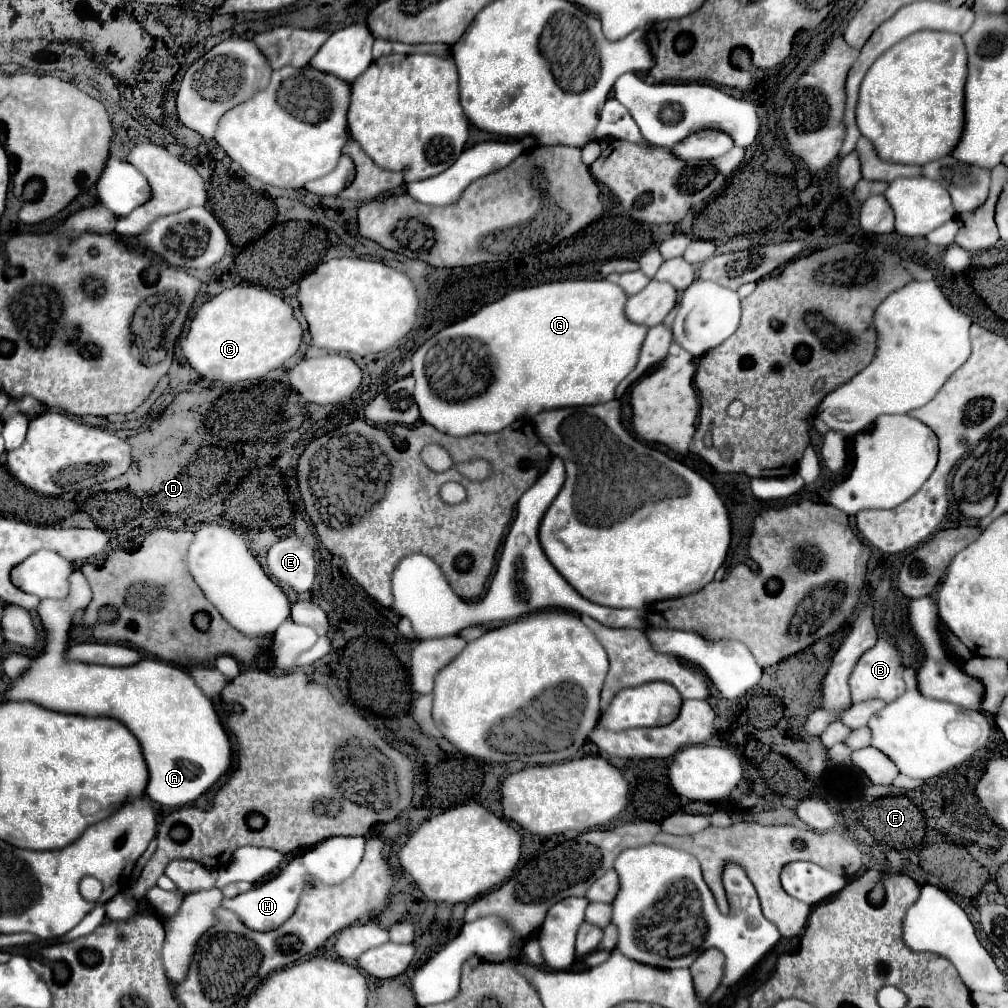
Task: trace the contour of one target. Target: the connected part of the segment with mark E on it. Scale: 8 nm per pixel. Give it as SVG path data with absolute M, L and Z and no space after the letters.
M296 534L286 536L278 540L266 554L266 576L276 580L278 584L290 586L294 592L306 592L314 584L314 572L316 572L316 558L314 558L314 548L304 544Z

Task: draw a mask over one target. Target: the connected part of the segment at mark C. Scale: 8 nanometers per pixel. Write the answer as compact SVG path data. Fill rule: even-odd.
M234 286L228 288L214 298L206 300L198 310L196 316L190 322L188 334L180 338L180 348L186 358L186 362L204 378L218 380L218 382L242 382L242 380L254 380L270 370L276 370L294 356L302 342L302 328L298 320L292 314L292 308L276 294L258 288L258 286Z

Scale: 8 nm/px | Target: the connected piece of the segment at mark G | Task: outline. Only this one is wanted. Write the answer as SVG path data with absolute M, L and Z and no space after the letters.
M566 280L512 290L504 298L482 306L476 314L450 324L428 338L412 354L416 380L414 400L422 420L448 436L500 432L518 418L532 418L544 410L594 406L614 400L614 390L638 362L646 326L632 326L622 314L626 294L608 280Z

